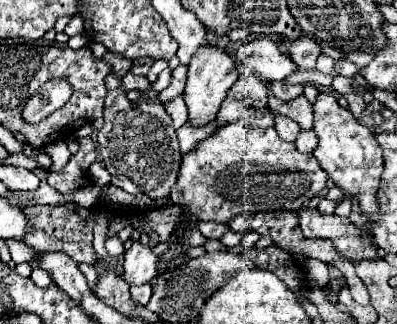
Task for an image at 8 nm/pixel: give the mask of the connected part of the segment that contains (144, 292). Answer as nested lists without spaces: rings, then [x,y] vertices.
[[[142,284],[142,286],[130,286],[130,292],[132,292],[132,298],[134,302],[146,306],[150,296],[152,296],[152,284]]]

